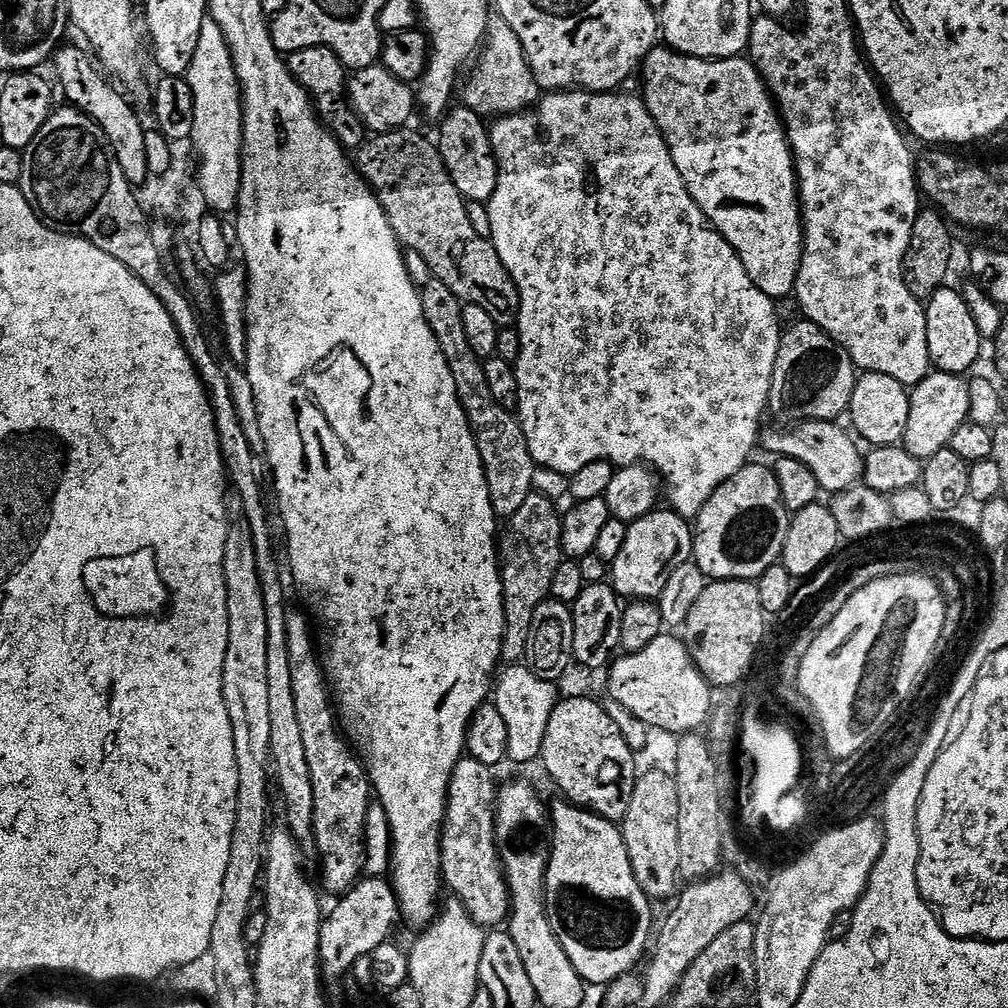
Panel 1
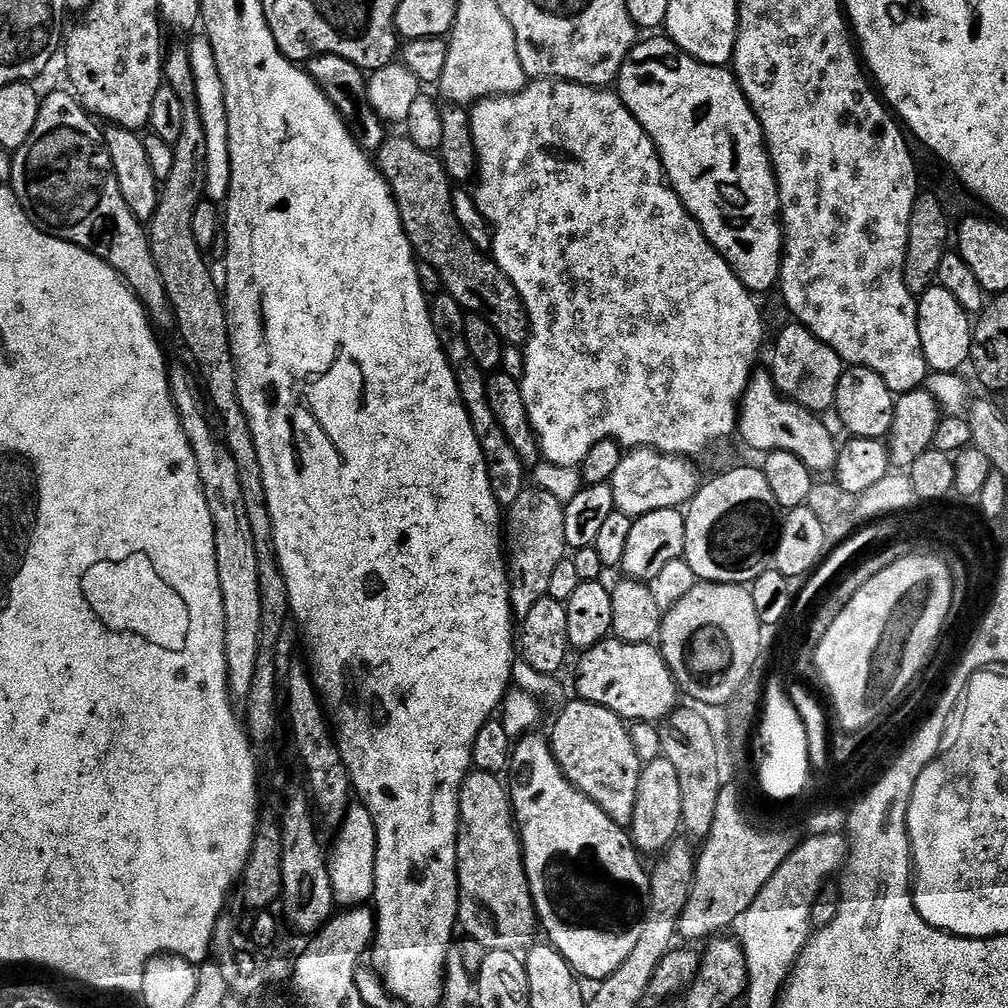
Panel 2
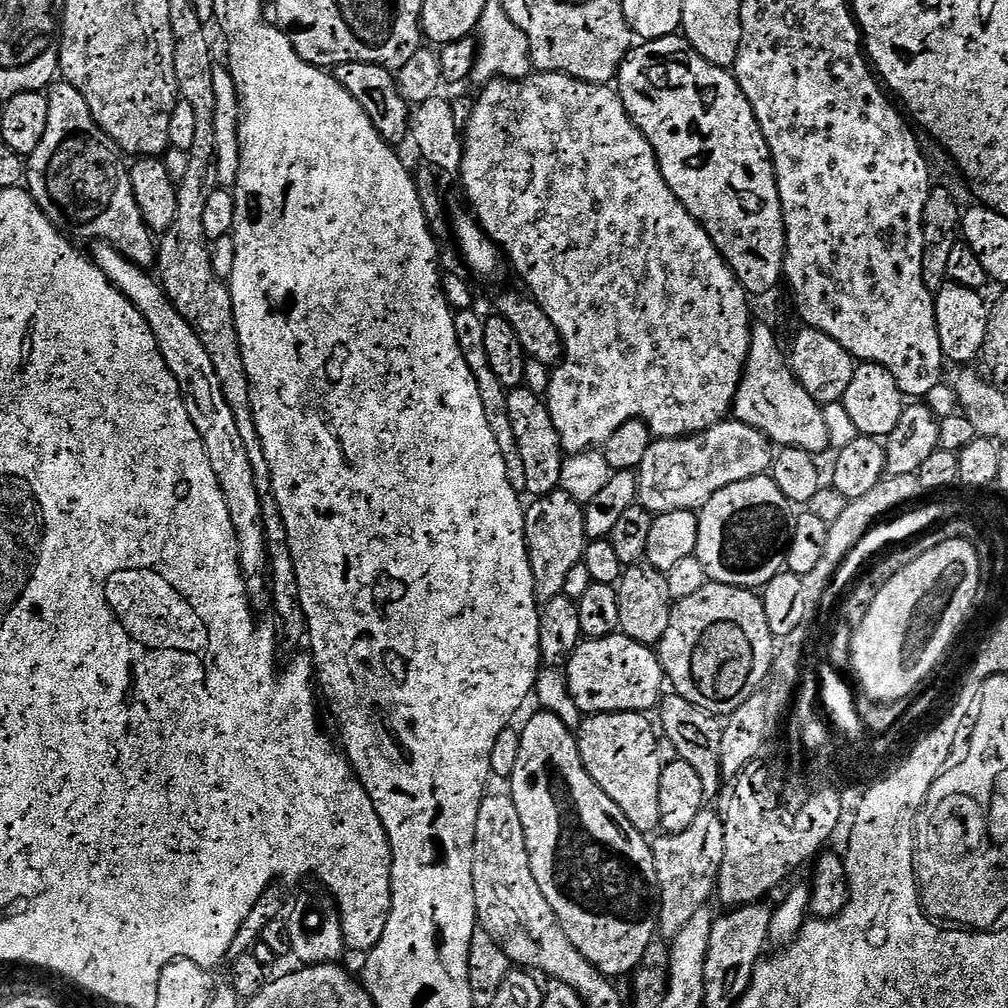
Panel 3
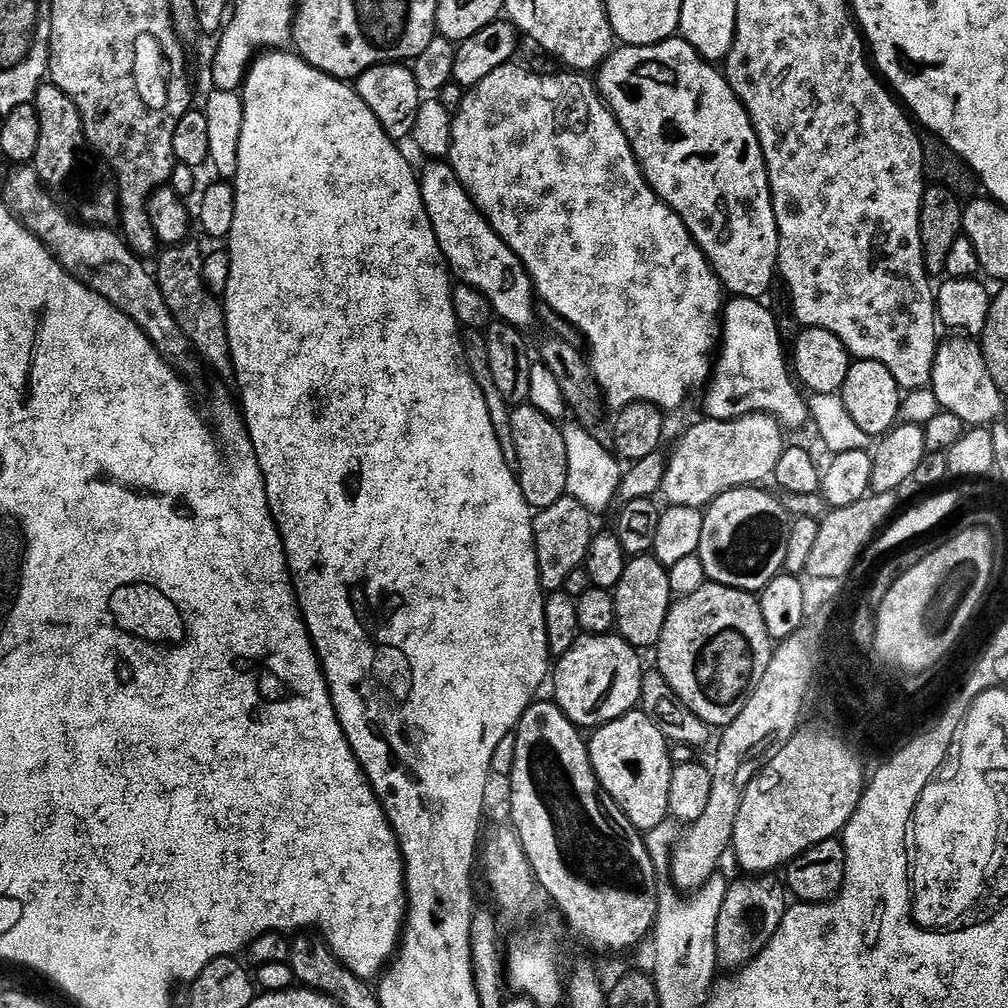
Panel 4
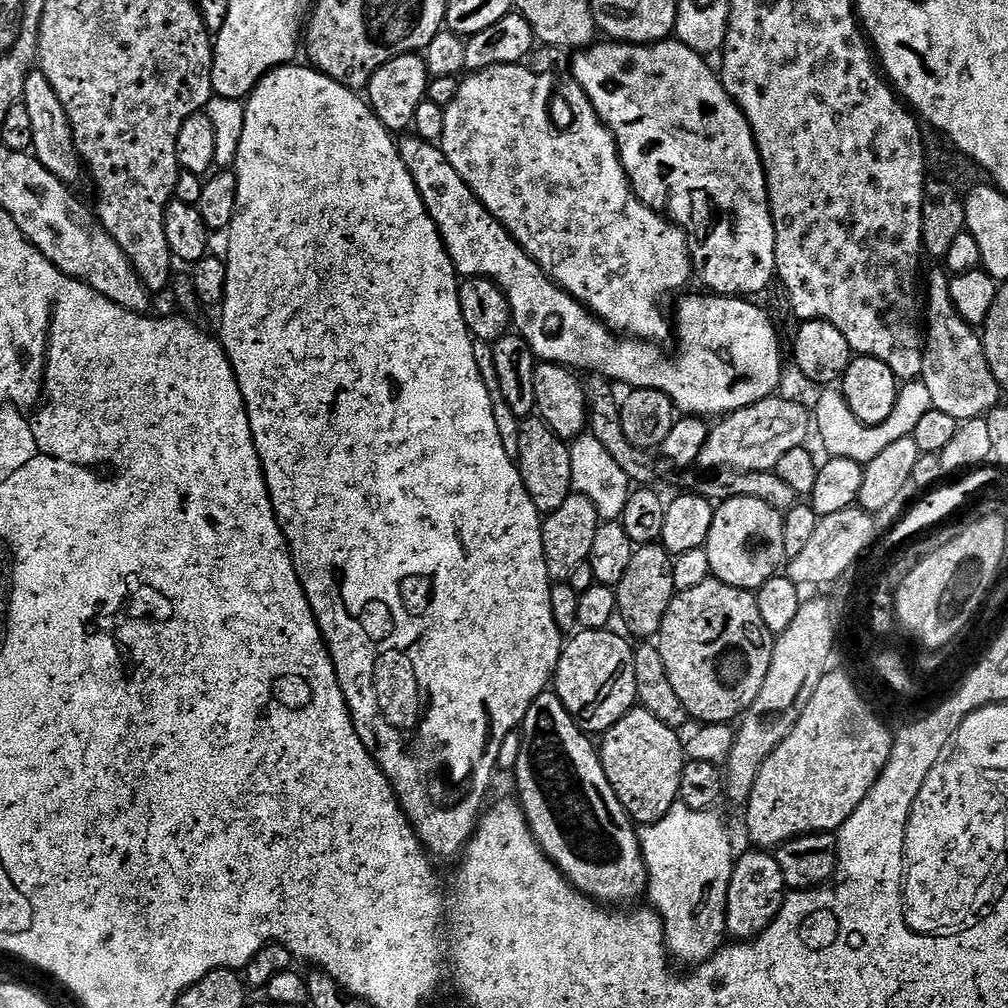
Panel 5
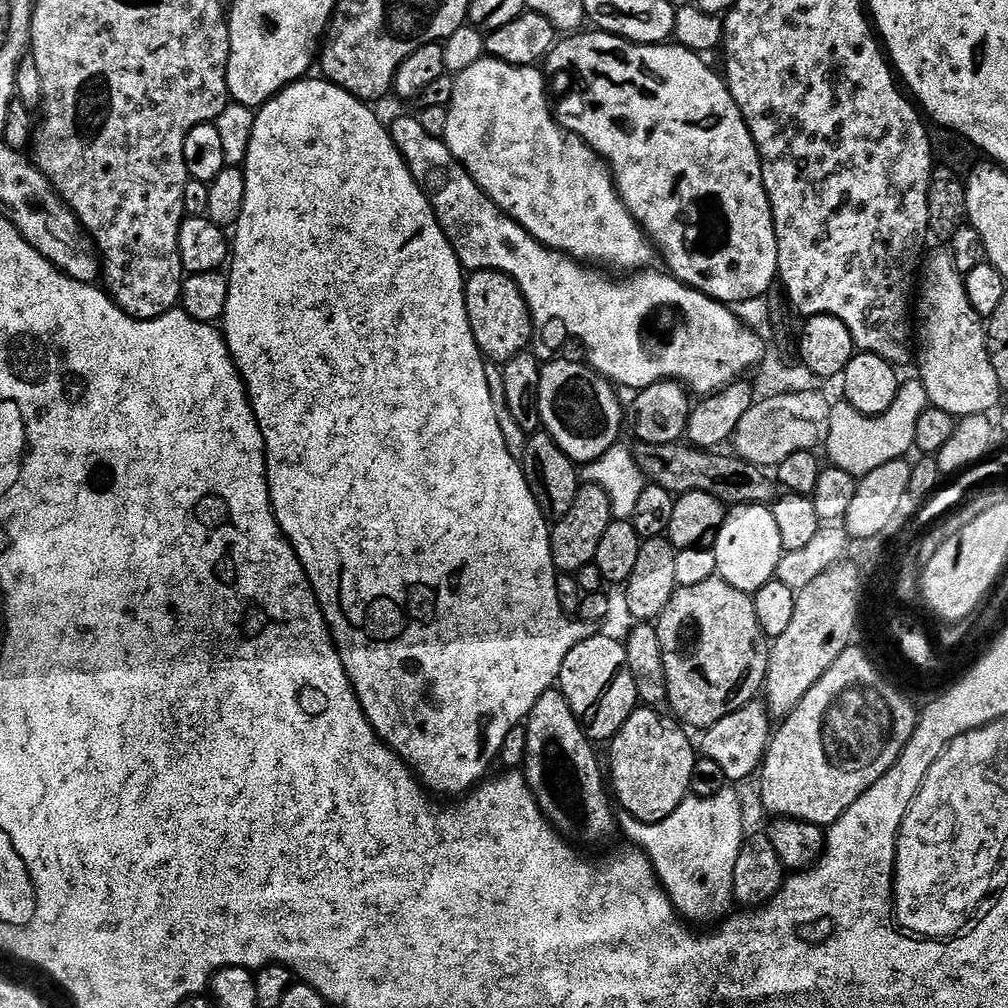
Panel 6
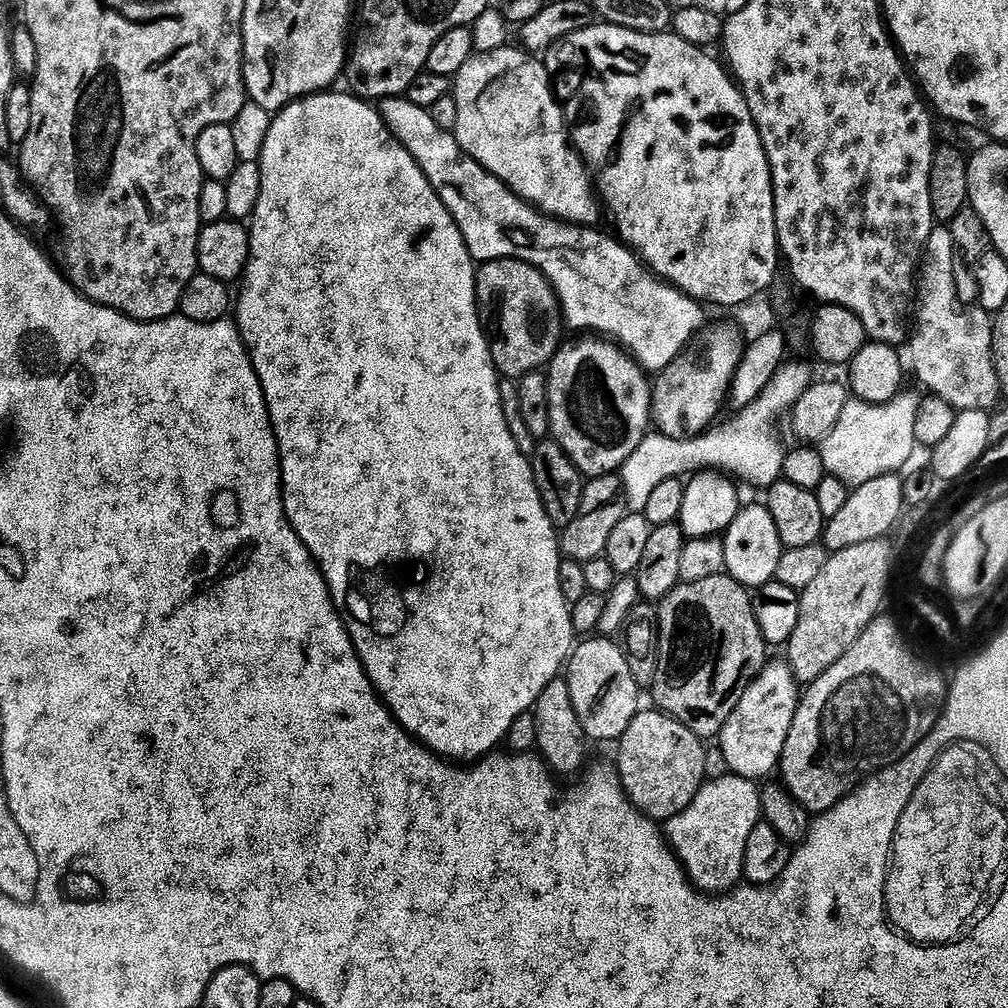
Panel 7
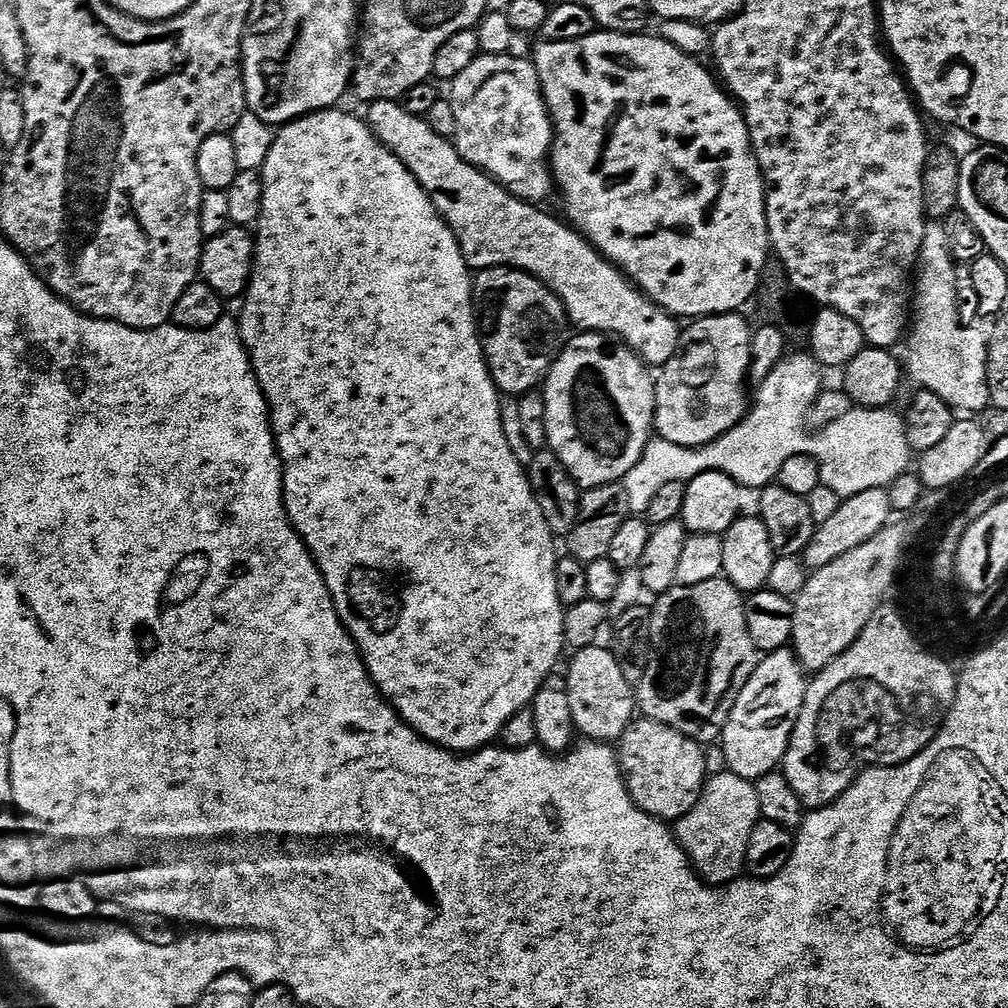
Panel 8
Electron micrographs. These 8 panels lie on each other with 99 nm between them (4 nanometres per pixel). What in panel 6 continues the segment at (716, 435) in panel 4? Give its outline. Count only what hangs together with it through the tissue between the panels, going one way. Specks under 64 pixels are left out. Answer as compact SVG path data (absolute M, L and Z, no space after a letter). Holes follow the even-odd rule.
M823 391L782 394L752 405L730 439L736 443L735 455L750 464L777 466L798 451L812 450L828 432L832 404L826 396Z

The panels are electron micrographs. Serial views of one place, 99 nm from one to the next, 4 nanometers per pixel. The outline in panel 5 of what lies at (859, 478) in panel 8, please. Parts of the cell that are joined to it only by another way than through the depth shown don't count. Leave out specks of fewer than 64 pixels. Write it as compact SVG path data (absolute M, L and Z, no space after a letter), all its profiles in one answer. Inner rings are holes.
M922 380L905 381L898 389L897 400L892 414L876 426L867 426L854 416L850 406L836 388L826 388L817 406L812 409L812 416L818 422L818 430L823 437L826 449L832 457L850 459L865 465L882 454L892 442L911 436L919 419L932 408L930 390Z

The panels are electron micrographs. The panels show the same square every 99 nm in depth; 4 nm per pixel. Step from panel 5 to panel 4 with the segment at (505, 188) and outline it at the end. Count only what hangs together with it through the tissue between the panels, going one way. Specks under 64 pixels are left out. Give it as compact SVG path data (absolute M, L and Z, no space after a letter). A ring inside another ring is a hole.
M516 62L501 65L463 93L464 101L460 109L455 109L452 117L450 163L456 172L456 179L472 195L488 225L503 238L510 250L514 250L514 254L518 254L532 280L535 295L543 303L545 300L566 323L573 324L584 335L592 374L602 393L603 403L609 409L619 410L646 402L671 414L675 408L687 402L688 395L695 388L703 389L714 371L714 353L722 339L722 309L726 303L726 289L704 257L704 251L692 241L690 230L682 218L648 185L648 179L644 177L622 126L608 109L597 85L593 81L591 84L588 79L587 75L572 70L560 70L557 76L539 76L536 72L519 68Z

